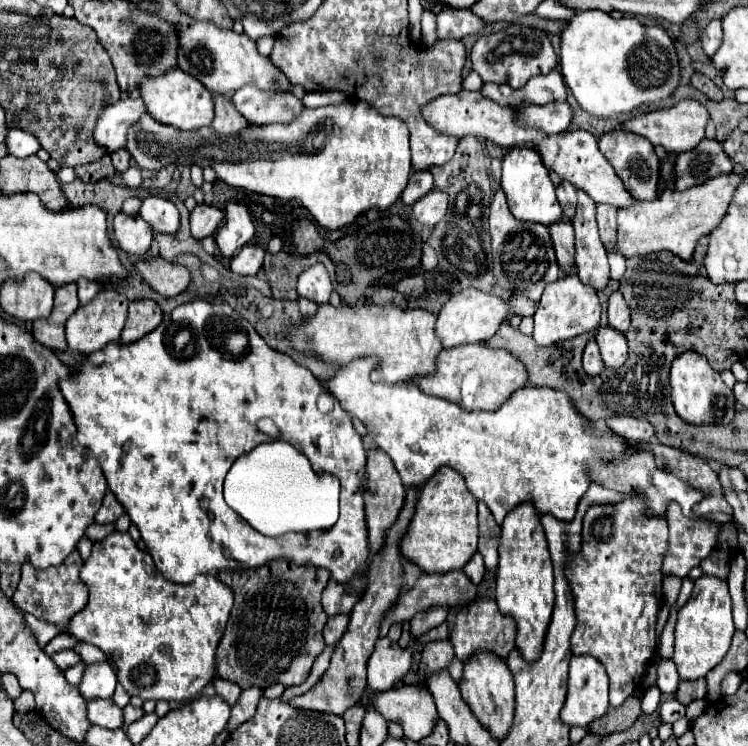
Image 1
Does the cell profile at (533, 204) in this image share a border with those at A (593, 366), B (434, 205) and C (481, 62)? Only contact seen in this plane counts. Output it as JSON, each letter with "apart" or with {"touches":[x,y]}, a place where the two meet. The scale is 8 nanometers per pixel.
{"A":"apart","B":"apart","C":"apart"}

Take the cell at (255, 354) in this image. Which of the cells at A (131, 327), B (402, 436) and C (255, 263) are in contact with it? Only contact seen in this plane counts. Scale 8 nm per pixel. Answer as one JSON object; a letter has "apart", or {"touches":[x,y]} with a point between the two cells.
{"A":{"touches":[144,335]},"B":{"touches":[344,408]},"C":"apart"}

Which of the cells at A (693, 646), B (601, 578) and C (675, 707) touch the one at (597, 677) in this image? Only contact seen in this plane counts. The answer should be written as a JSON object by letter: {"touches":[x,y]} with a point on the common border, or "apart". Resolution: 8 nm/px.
{"A":"apart","B":{"touches":[604,668]},"C":"apart"}

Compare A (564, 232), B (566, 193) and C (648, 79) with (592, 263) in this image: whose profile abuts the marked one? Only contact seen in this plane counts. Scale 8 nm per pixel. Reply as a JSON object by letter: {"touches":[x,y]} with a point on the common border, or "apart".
{"A":{"touches":[573,245]},"B":{"touches":[576,205]},"C":"apart"}

